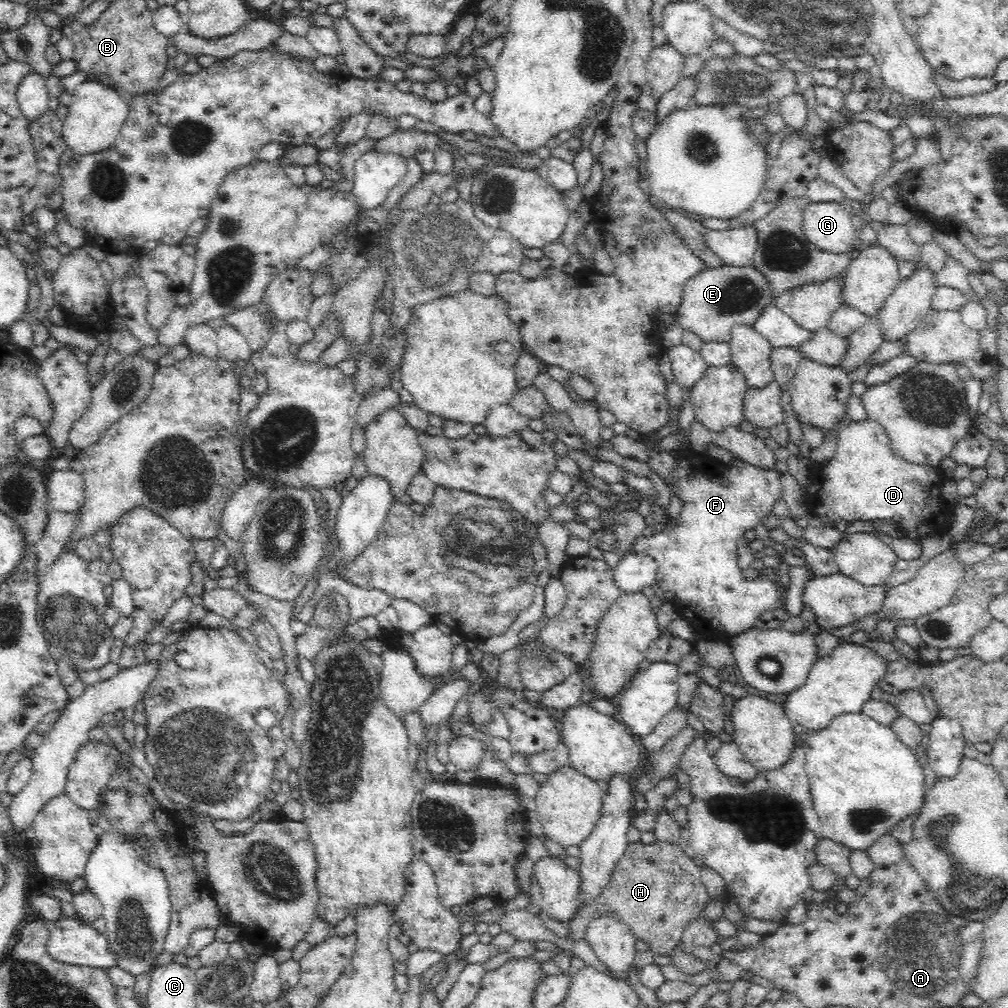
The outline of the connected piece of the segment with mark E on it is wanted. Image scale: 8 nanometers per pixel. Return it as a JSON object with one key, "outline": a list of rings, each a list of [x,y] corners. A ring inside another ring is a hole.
{"outline":[[[752,265],[706,267],[686,283],[681,304],[677,308],[678,319],[682,328],[694,330],[704,341],[730,342],[734,326],[754,324],[766,306],[775,304],[776,297],[768,275]]]}

